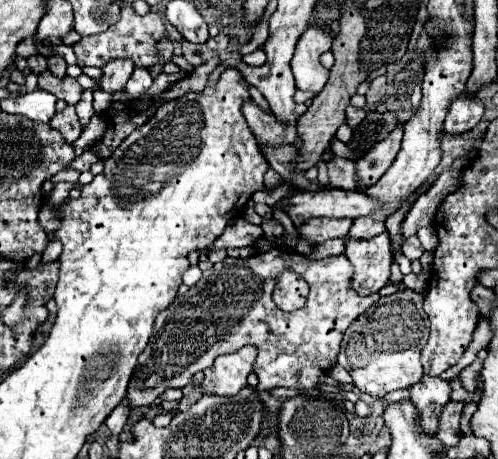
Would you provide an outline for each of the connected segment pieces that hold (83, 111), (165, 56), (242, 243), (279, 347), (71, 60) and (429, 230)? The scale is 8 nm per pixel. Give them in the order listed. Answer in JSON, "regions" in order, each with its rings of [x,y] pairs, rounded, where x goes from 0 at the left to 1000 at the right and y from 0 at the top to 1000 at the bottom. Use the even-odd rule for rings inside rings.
{"regions":[[[[171,196],[171,200],[167,200],[167,218],[163,218],[151,235],[155,235],[155,253],[159,253],[163,275],[167,275],[167,279],[175,279],[175,270],[179,270],[183,253],[191,248],[187,227],[183,227],[183,200],[179,200],[179,196]]],[[[323,87],[319,96],[315,96],[315,105],[319,105],[319,139],[311,139],[311,166],[323,157],[323,148],[327,148],[327,139],[347,122],[347,92],[343,87]]],[[[476,479],[464,484],[452,505],[432,523],[428,545],[436,540],[492,540],[492,536],[508,536],[520,519],[528,514],[528,497],[516,488],[504,488],[496,479]]],[[[540,545],[540,549],[532,549],[532,553],[512,553],[512,558],[492,562],[492,566],[452,562],[448,571],[436,571],[424,588],[412,588],[412,593],[408,593],[404,610],[400,610],[392,623],[384,623],[376,641],[355,645],[355,649],[351,649],[351,658],[347,658],[339,671],[331,671],[327,680],[319,680],[319,688],[311,693],[311,715],[307,715],[307,728],[303,728],[303,736],[299,736],[299,749],[295,749],[295,758],[283,767],[283,776],[279,776],[279,793],[275,793],[271,815],[267,815],[263,832],[259,832],[255,871],[259,871],[263,889],[291,889],[291,885],[307,880],[307,871],[311,871],[315,863],[323,863],[335,845],[367,845],[367,841],[376,841],[376,837],[384,832],[388,815],[392,815],[392,810],[400,810],[400,806],[416,806],[416,802],[432,789],[432,780],[436,780],[436,776],[476,767],[476,763],[484,763],[484,758],[488,758],[488,754],[496,754],[496,749],[504,749],[504,754],[512,754],[512,758],[516,758],[516,789],[512,789],[512,815],[520,819],[516,850],[536,850],[536,854],[540,854],[540,850],[560,845],[560,841],[568,841],[568,845],[596,845],[596,850],[624,850],[624,845],[633,845],[633,837],[637,837],[637,832],[645,832],[645,828],[657,819],[661,802],[677,789],[677,767],[681,767],[681,749],[685,749],[685,736],[689,736],[689,728],[693,728],[693,715],[697,715],[697,710],[701,710],[713,693],[721,693],[725,684],[733,684],[733,680],[737,680],[749,662],[757,662],[757,658],[761,658],[761,641],[721,645],[721,641],[705,627],[705,610],[701,610],[705,601],[709,601],[705,571],[701,571],[689,553],[681,553],[681,558],[665,558],[665,562],[649,562],[649,566],[624,566],[624,562],[612,562],[612,558],[608,558],[608,553],[600,553],[600,549]],[[572,584],[584,584],[588,593],[596,593],[596,597],[600,597],[600,601],[604,601],[616,619],[620,619],[620,645],[616,645],[616,658],[612,658],[612,667],[608,667],[604,675],[592,675],[592,680],[568,680],[568,675],[560,675],[560,671],[552,667],[548,649],[544,649],[548,627],[552,627],[552,619],[556,619],[556,601],[560,601]]],[[[90,92],[90,100],[94,100],[94,105],[102,105],[110,118],[127,124],[137,142],[155,139],[155,126],[143,100],[135,100],[131,96],[106,98],[98,96],[98,92]]],[[[857,492],[857,497],[845,497],[837,505],[837,519],[841,527],[849,532],[853,549],[869,549],[878,540],[878,514],[873,514],[873,497],[869,492]]]]}

